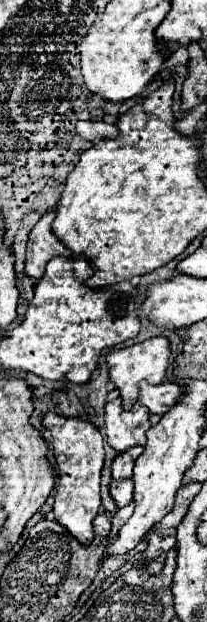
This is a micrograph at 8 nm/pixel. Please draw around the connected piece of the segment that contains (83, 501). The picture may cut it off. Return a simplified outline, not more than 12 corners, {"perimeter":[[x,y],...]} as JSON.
{"perimeter":[[45,415],[57,473],[55,521],[81,545],[101,509],[103,437]]}

